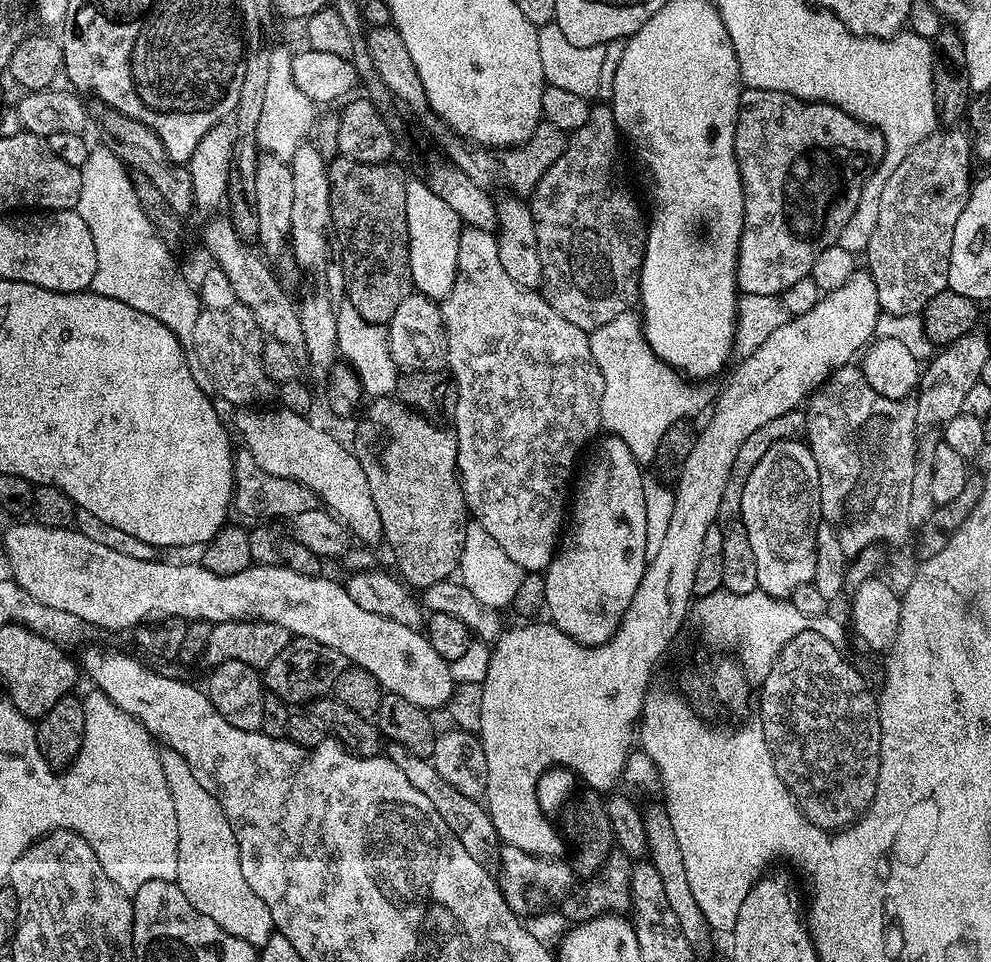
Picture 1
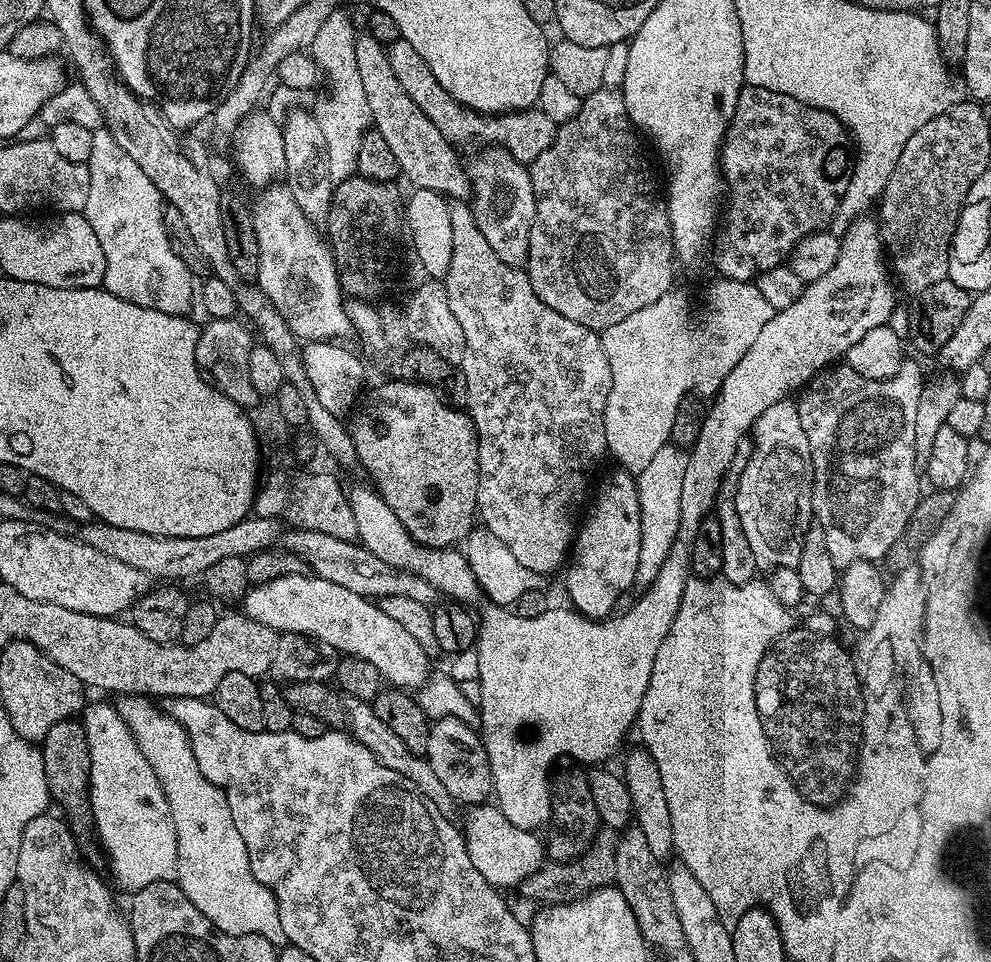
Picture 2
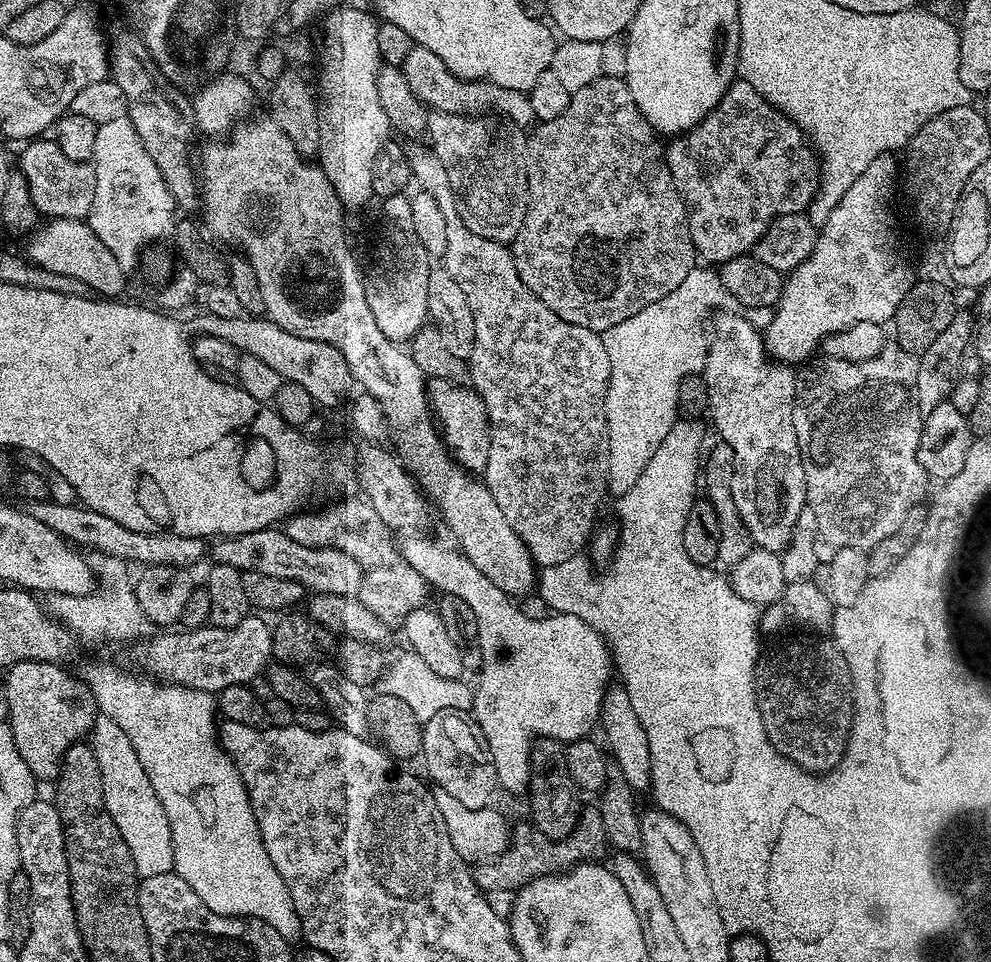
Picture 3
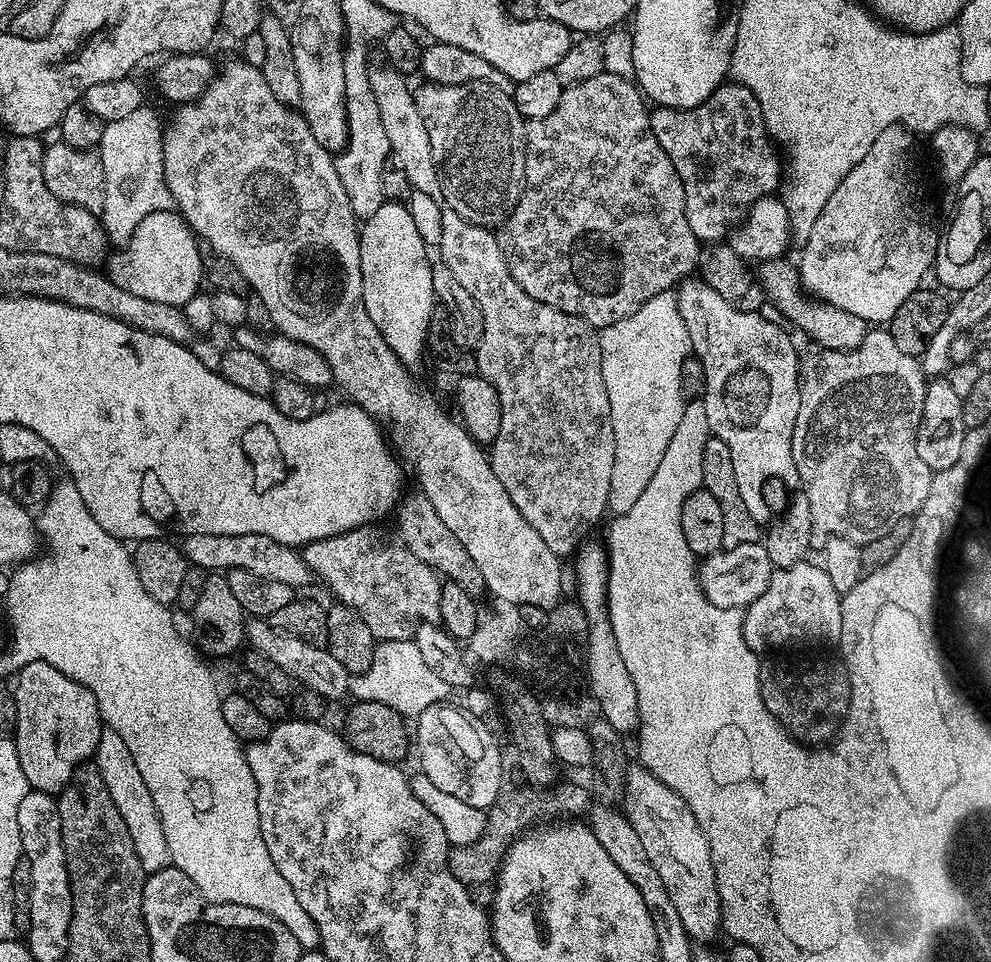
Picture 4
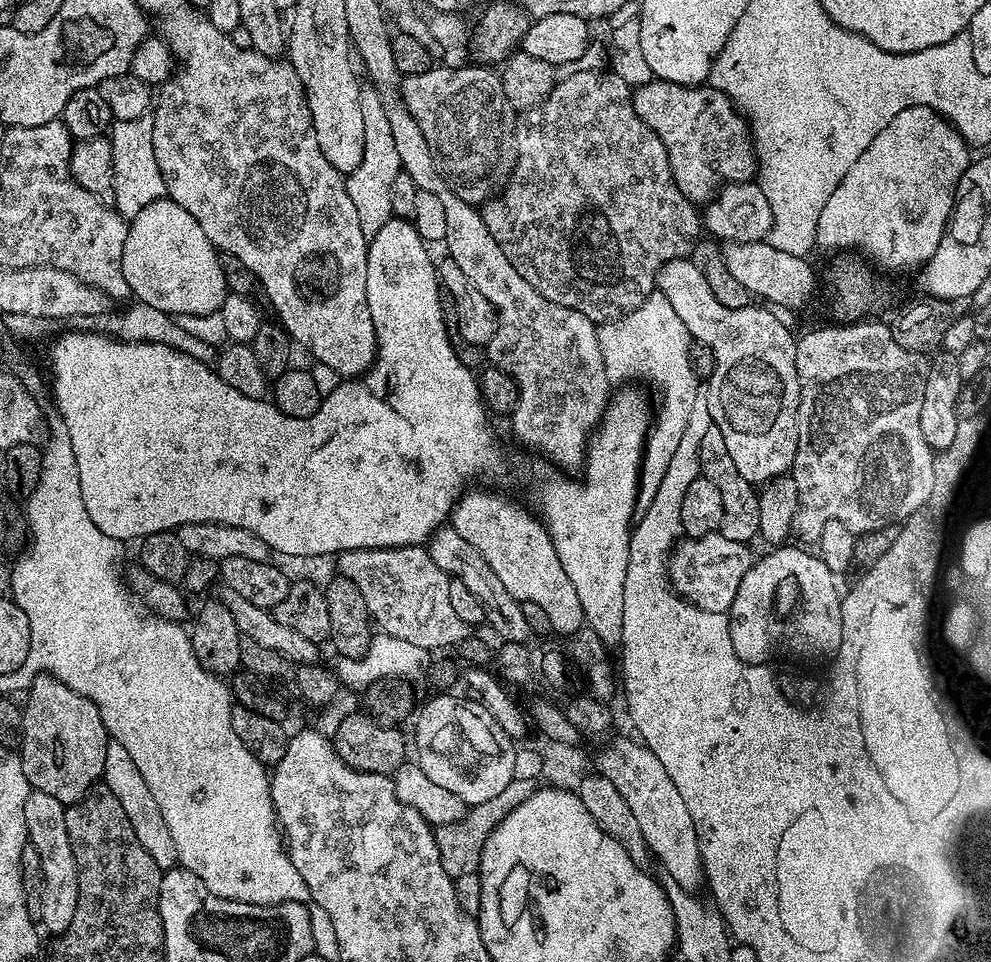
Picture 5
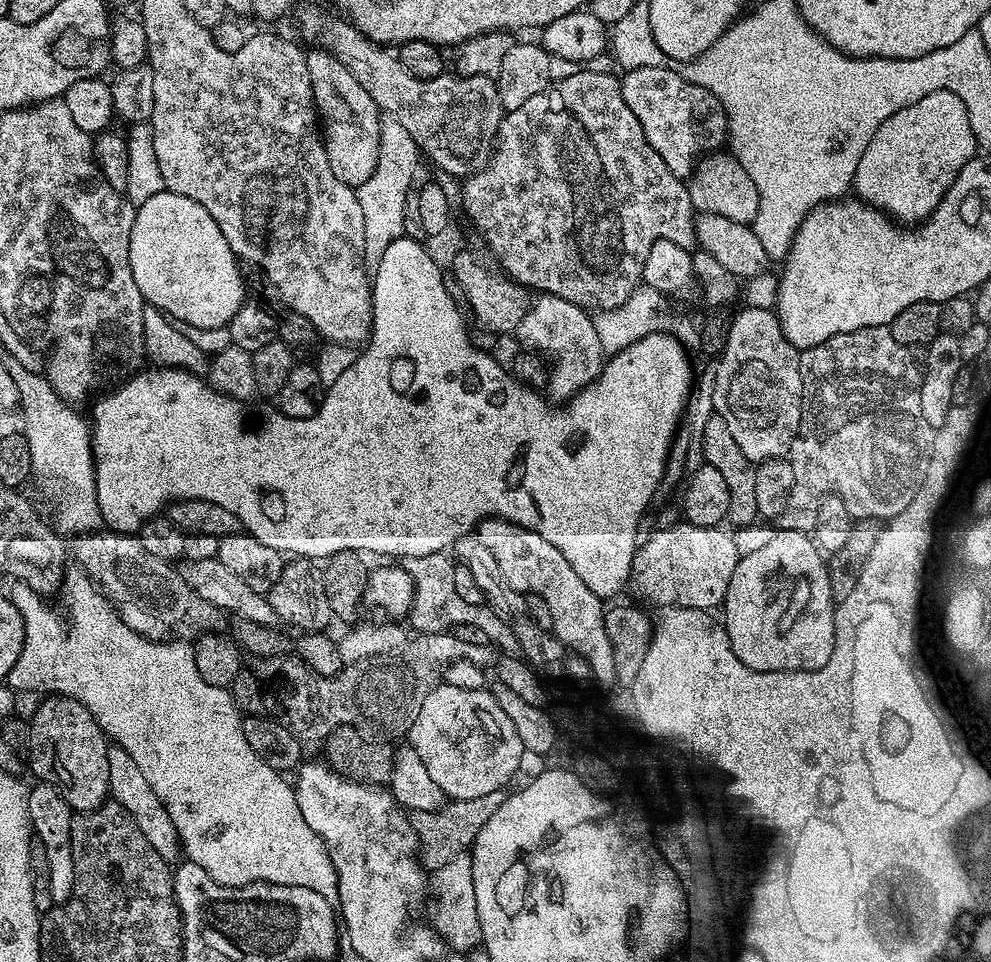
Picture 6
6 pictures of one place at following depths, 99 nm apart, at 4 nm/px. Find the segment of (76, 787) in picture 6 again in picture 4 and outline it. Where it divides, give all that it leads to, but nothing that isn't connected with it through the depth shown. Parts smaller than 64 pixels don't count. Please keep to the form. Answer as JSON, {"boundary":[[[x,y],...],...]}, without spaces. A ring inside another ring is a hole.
{"boundary":[[[46,661],[30,662],[15,673],[14,695],[16,697],[16,731],[14,739],[18,750],[18,762],[22,762],[22,774],[26,774],[29,789],[37,792],[58,794],[70,782],[70,778],[80,768],[95,757],[98,742],[106,727],[100,719],[98,702],[86,686],[66,678],[62,670],[50,666]]]}

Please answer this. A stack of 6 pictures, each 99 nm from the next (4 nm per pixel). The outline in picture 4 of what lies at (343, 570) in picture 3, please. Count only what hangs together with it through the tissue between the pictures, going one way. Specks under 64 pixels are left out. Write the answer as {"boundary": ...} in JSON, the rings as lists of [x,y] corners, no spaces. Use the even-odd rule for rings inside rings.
{"boundary":[[[190,534],[183,537],[182,551],[191,567],[202,567],[209,574],[224,574],[230,568],[250,570],[250,574],[258,574],[258,578],[286,582],[293,590],[300,590],[314,580],[310,566],[306,566],[297,549],[274,542],[274,538],[266,538],[266,534]]]}

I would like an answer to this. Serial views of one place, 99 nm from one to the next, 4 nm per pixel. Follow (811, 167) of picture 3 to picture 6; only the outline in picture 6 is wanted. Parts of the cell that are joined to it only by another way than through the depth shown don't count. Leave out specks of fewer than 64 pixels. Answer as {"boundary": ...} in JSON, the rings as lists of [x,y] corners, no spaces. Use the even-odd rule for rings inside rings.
{"boundary":[[[663,63],[654,66],[627,69],[619,77],[622,98],[626,98],[626,106],[638,118],[638,126],[642,126],[642,134],[646,134],[646,142],[658,150],[658,158],[670,166],[675,176],[687,178],[692,175],[693,167],[698,159],[698,153],[704,154],[709,150],[720,150],[725,147],[728,139],[728,119],[722,110],[722,102],[710,94],[702,86],[694,86],[694,82],[685,80],[675,67],[664,68]]]}

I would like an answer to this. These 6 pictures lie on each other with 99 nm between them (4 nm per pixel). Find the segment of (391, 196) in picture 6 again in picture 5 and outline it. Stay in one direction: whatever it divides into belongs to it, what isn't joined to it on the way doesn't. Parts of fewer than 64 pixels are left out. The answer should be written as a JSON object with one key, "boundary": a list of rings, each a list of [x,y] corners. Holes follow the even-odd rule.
{"boundary":[[[364,86],[360,89],[360,101],[362,102],[362,130],[366,130],[366,138],[362,146],[362,162],[353,172],[347,173],[344,185],[350,194],[350,202],[354,202],[354,211],[358,213],[358,222],[362,222],[362,234],[371,238],[378,234],[378,230],[387,220],[393,219],[392,207],[390,206],[390,186],[394,178],[401,172],[398,149],[394,146],[394,137],[390,134],[390,121],[386,119],[386,108],[382,106],[381,93],[375,86]]]}

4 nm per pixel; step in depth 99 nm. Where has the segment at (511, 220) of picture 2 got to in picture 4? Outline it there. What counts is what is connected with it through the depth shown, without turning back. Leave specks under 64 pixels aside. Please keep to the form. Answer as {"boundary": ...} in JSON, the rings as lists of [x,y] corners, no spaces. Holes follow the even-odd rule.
{"boundary":[[[475,80],[469,84],[434,84],[431,82],[421,83],[421,88],[415,89],[416,105],[418,114],[422,114],[422,123],[426,126],[426,131],[430,134],[430,150],[434,150],[434,162],[436,171],[440,173],[440,193],[444,195],[444,204],[462,218],[466,218],[472,224],[477,224],[483,228],[493,230],[499,229],[504,223],[505,214],[512,211],[517,202],[520,201],[520,195],[524,189],[524,138],[526,135],[526,121],[520,115],[518,106],[512,101],[511,95],[503,92],[498,86],[490,86],[488,80]]]}

